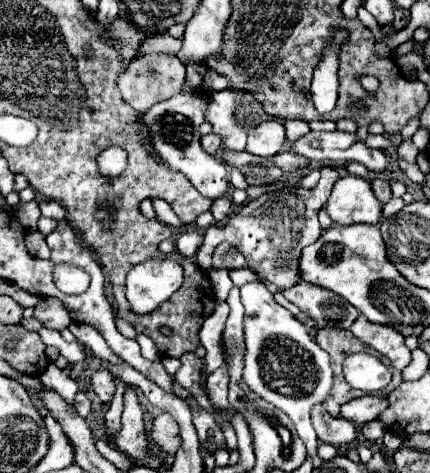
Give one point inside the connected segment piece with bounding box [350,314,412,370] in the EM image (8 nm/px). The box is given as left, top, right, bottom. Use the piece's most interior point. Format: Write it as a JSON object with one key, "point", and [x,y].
{"point":[387,341]}

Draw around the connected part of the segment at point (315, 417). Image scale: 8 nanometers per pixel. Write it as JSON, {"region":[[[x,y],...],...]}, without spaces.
{"region":[[[316,404],[312,408],[312,424],[320,442],[326,442],[326,444],[342,446],[356,438],[356,426],[344,418],[330,416],[322,404]]]}

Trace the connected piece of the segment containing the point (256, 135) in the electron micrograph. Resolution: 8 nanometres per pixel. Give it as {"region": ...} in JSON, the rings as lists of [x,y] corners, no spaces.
{"region":[[[266,120],[258,126],[252,126],[248,130],[248,144],[246,152],[256,154],[256,156],[274,156],[282,150],[286,136],[284,136],[284,126],[278,120]]]}

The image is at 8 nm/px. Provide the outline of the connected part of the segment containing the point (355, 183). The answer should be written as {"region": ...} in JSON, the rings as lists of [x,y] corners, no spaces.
{"region":[[[354,176],[340,178],[326,202],[326,210],[336,224],[376,224],[380,220],[380,208],[382,204],[376,200],[370,182]]]}

